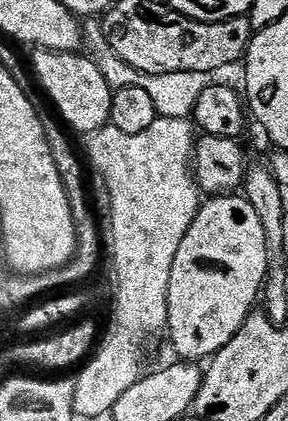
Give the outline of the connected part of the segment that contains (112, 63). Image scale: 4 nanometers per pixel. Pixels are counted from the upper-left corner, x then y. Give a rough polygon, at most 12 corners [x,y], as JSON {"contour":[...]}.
{"contour":[[99,20],[82,27],[113,90],[141,87],[159,116],[189,118],[208,84],[200,72],[148,76],[123,62]]}

